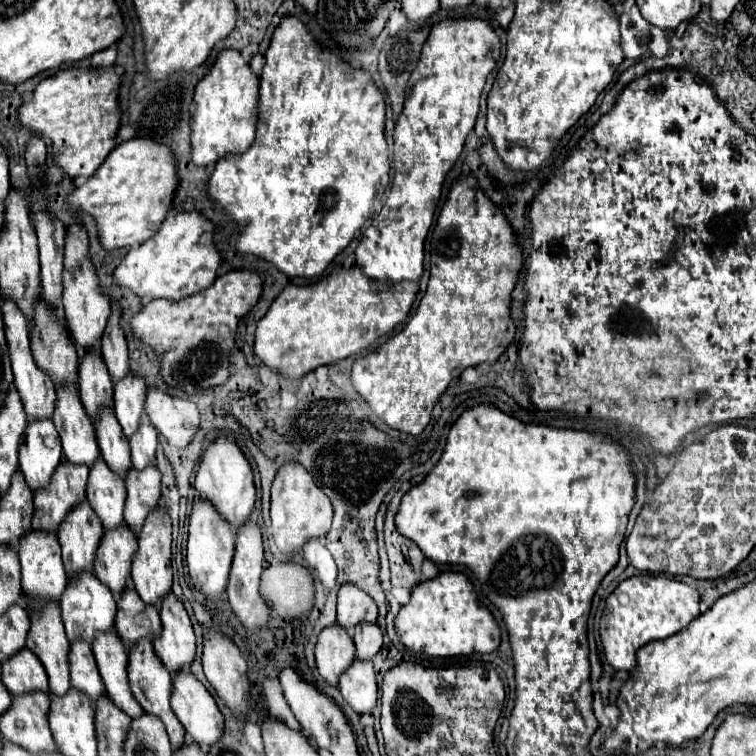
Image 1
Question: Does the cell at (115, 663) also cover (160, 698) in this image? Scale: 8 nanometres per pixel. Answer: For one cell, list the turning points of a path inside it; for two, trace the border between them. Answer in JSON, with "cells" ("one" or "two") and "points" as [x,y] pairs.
{"cells":"two","points":[[128,647],[126,671],[129,688],[134,699],[142,706],[143,712]]}

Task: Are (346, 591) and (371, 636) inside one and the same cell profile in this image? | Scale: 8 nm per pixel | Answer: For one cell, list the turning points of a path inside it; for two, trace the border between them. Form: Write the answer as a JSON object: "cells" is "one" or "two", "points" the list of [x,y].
{"cells":"two","points":[[352,633],[354,632],[356,625],[376,621]]}

